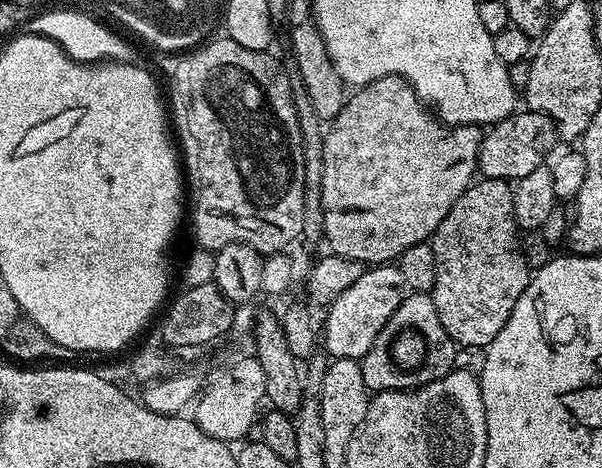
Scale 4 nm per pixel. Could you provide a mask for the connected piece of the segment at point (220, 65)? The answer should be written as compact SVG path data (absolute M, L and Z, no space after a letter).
M221 37L207 41L185 50L183 53L165 54L160 67L168 74L166 95L170 100L170 119L178 136L178 147L182 152L182 167L186 172L186 187L190 192L190 211L192 223L196 226L196 239L201 248L210 252L222 250L231 243L245 243L267 257L283 252L300 235L304 227L304 135L300 132L300 115L296 112L296 103L292 100L292 87L284 76L278 60L268 51L242 49L238 41Z

